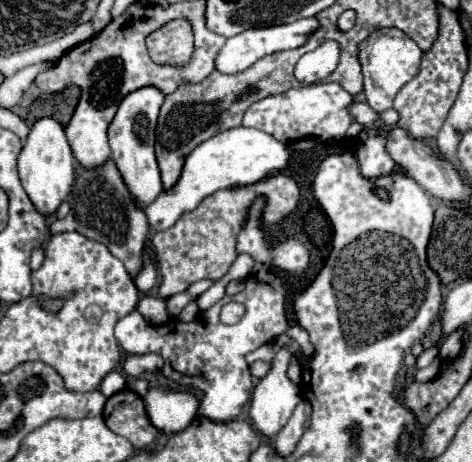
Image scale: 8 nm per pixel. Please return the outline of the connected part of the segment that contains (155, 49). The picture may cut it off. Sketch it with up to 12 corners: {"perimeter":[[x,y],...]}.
{"perimeter":[[174,19],[146,39],[158,65],[184,67],[194,55],[188,19]]}

